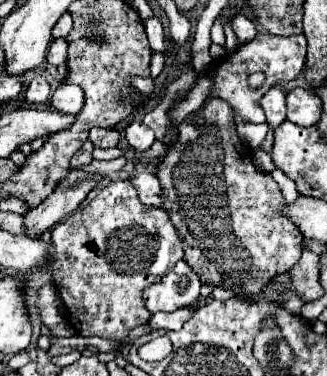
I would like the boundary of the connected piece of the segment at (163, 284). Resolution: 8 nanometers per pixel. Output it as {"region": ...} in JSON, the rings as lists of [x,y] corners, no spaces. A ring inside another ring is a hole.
{"region":[[[184,259],[178,261],[168,275],[164,275],[158,283],[150,285],[144,291],[146,307],[150,313],[190,307],[198,301],[198,297],[200,297],[200,279]]]}

